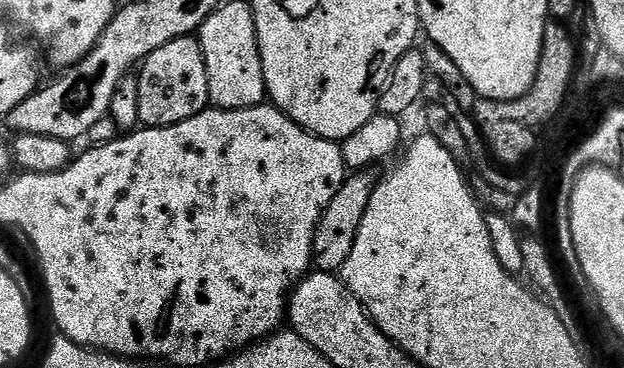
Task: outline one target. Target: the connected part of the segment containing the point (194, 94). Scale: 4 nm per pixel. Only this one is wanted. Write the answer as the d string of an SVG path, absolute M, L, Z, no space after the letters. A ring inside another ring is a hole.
M197 38L168 41L141 64L136 75L140 103L139 124L142 127L167 127L188 121L211 106L208 73L204 65L202 45Z

